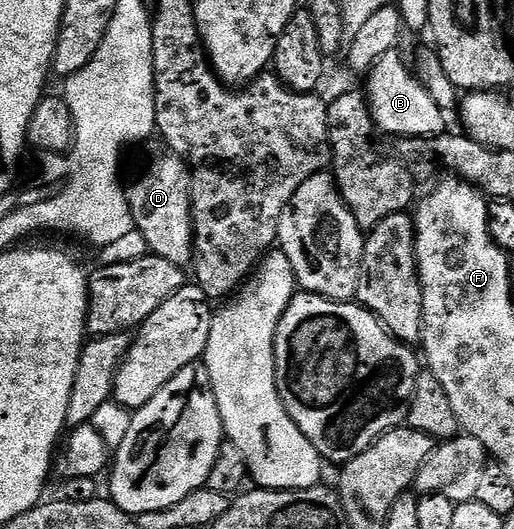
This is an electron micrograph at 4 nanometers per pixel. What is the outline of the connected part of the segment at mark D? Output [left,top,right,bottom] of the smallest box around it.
[129,144,197,268]

